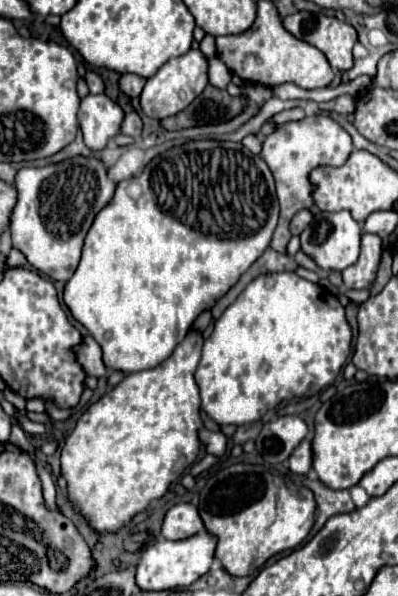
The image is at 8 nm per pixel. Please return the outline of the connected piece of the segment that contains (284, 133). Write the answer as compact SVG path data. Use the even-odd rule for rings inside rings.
M317 114L317 116L303 118L299 122L287 122L283 126L277 126L277 130L263 140L261 156L275 176L277 198L281 206L279 224L271 240L273 250L285 254L285 246L291 238L289 220L293 218L295 212L313 206L313 198L311 198L313 186L309 182L309 172L317 166L343 166L351 152L353 152L351 136L335 120L331 120L325 114Z

